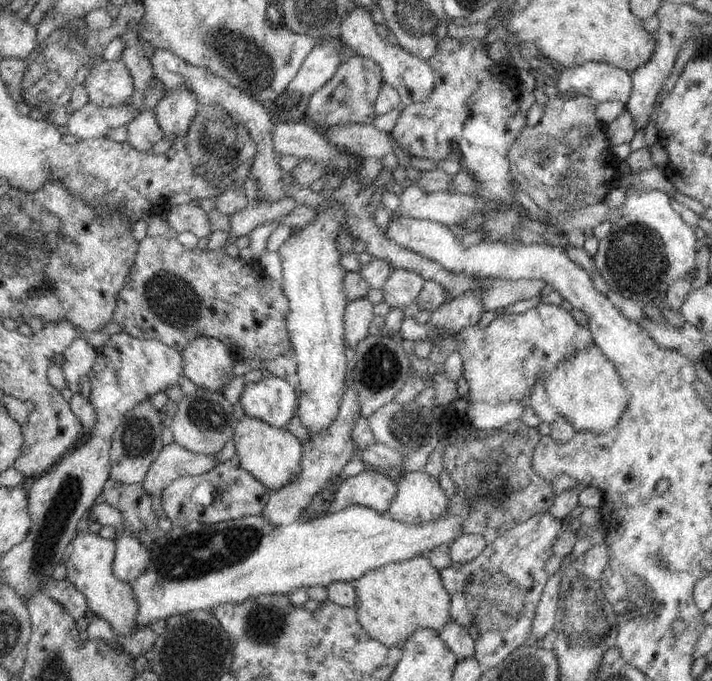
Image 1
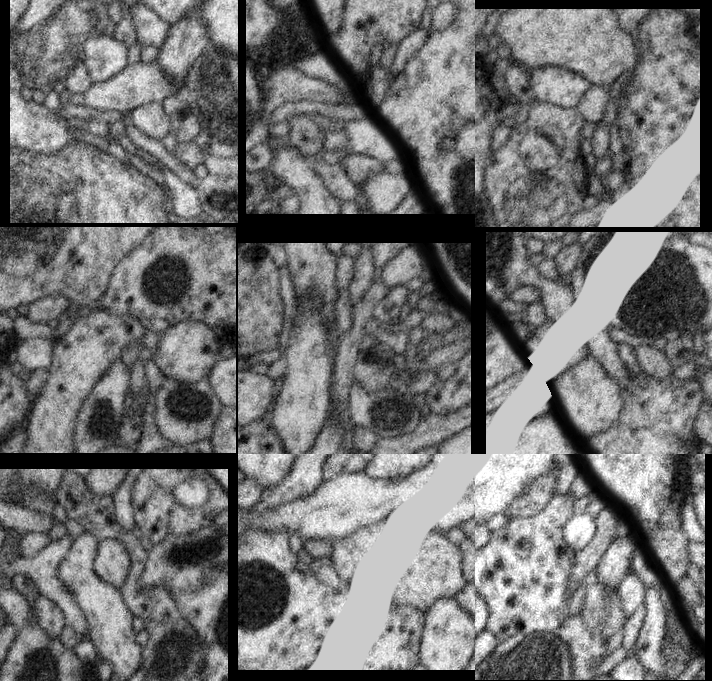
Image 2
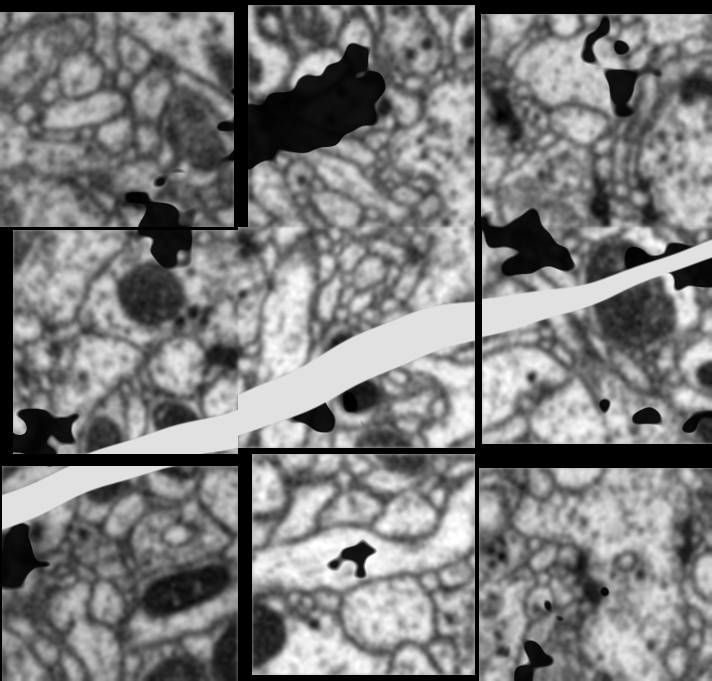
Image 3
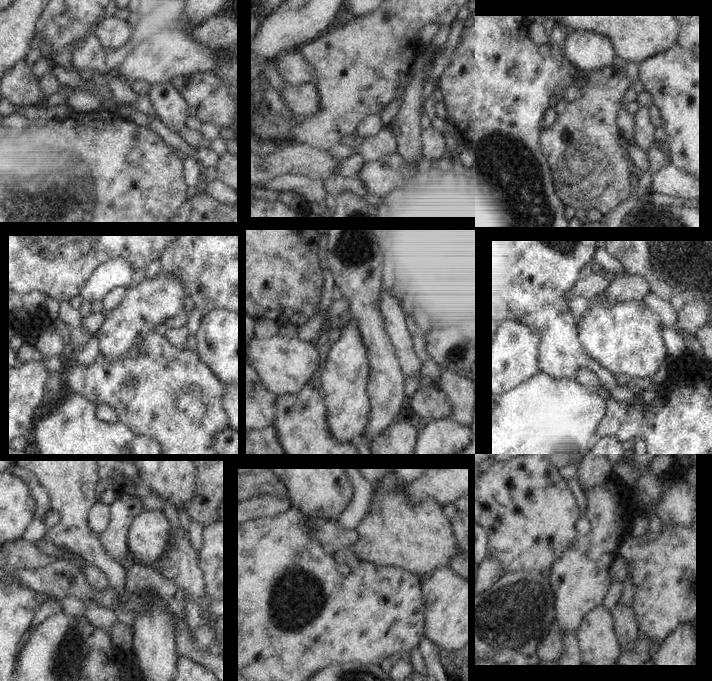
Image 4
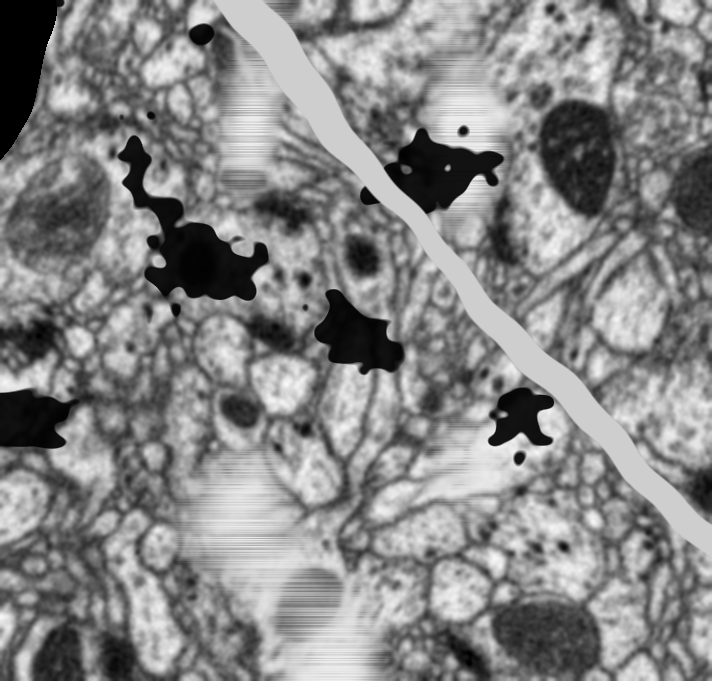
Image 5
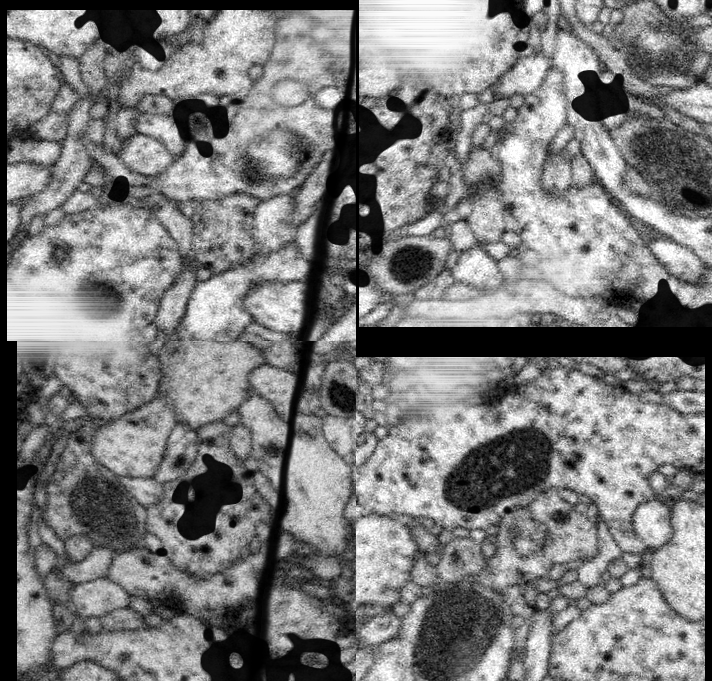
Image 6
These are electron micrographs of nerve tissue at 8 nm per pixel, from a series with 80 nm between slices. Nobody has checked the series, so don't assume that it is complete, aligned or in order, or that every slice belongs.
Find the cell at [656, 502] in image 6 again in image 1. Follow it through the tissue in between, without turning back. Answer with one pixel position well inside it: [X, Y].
[604, 83]

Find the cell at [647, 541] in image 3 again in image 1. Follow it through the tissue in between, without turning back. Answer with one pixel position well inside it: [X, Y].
[661, 547]

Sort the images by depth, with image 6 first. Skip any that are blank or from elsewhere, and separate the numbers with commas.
6, 4, 5, 2, 3, 1

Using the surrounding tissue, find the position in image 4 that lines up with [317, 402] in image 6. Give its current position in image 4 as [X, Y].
[463, 383]

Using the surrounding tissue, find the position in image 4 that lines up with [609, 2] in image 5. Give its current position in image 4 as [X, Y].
[532, 45]

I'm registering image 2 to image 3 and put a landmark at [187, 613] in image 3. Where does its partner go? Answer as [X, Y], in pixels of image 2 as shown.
[190, 578]

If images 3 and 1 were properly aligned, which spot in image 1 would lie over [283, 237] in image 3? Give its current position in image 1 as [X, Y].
[287, 255]

